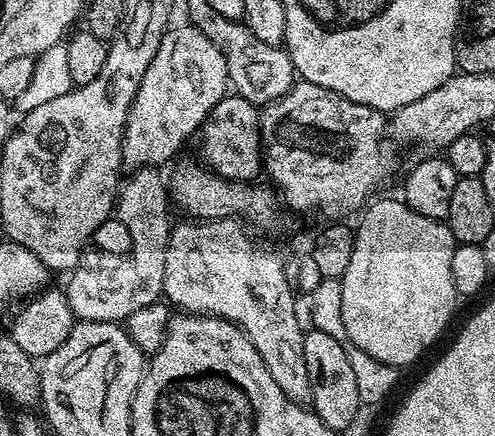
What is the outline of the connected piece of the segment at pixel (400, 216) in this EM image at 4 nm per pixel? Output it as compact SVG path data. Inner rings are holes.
M385 198L382 202L376 202L374 201L364 211L364 214L366 214L365 219L361 222L361 227L359 225L356 227L355 252L351 252L351 264L347 264L347 272L340 279L343 290L343 326L346 329L347 339L353 348L361 349L367 356L371 356L385 365L403 368L403 366L411 365L448 328L449 321L453 318L453 309L456 308L457 302L459 303L455 280L451 280L451 256L453 255L455 243L453 233L444 221L428 218L427 216L419 216L419 212L415 212L410 206L406 206L404 201L398 199L397 202L393 198Z

